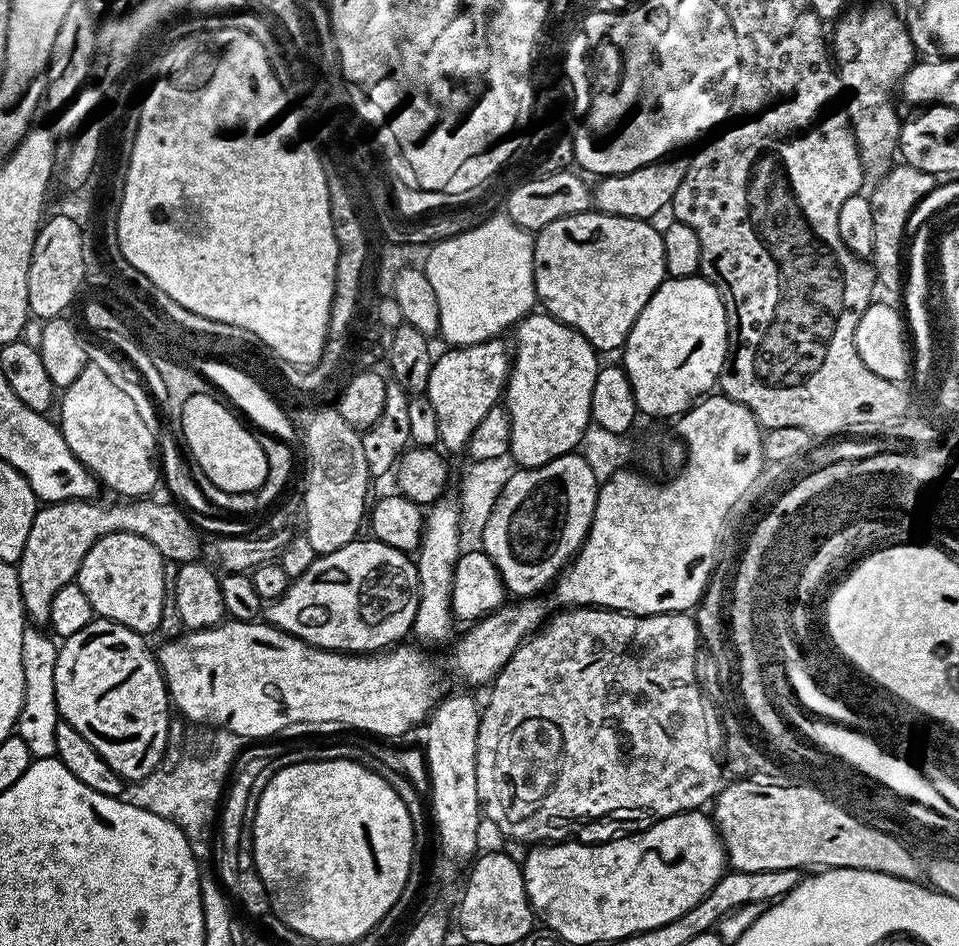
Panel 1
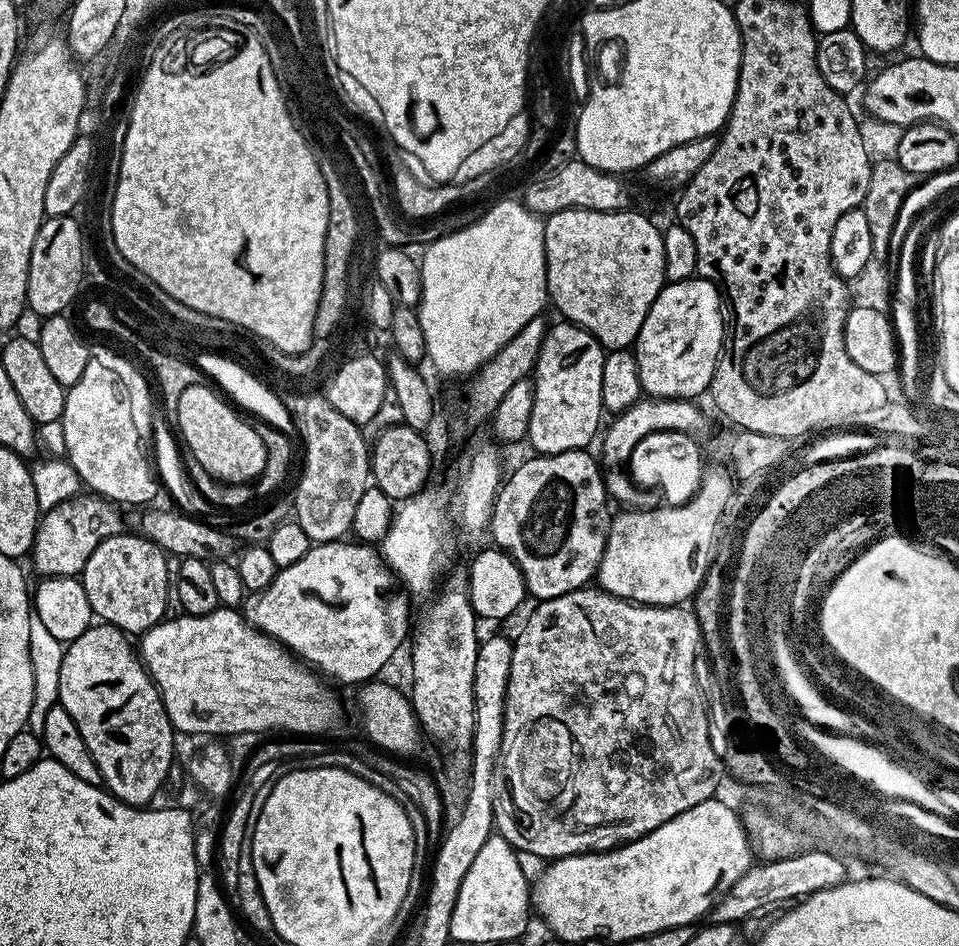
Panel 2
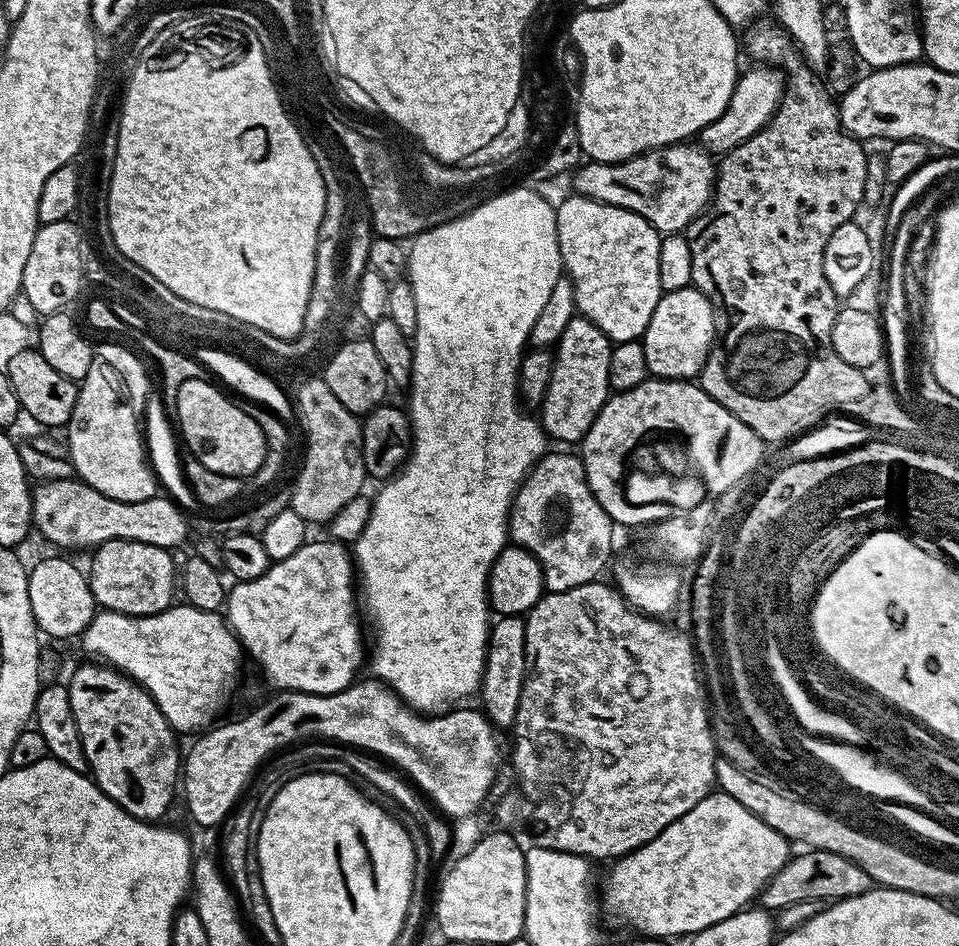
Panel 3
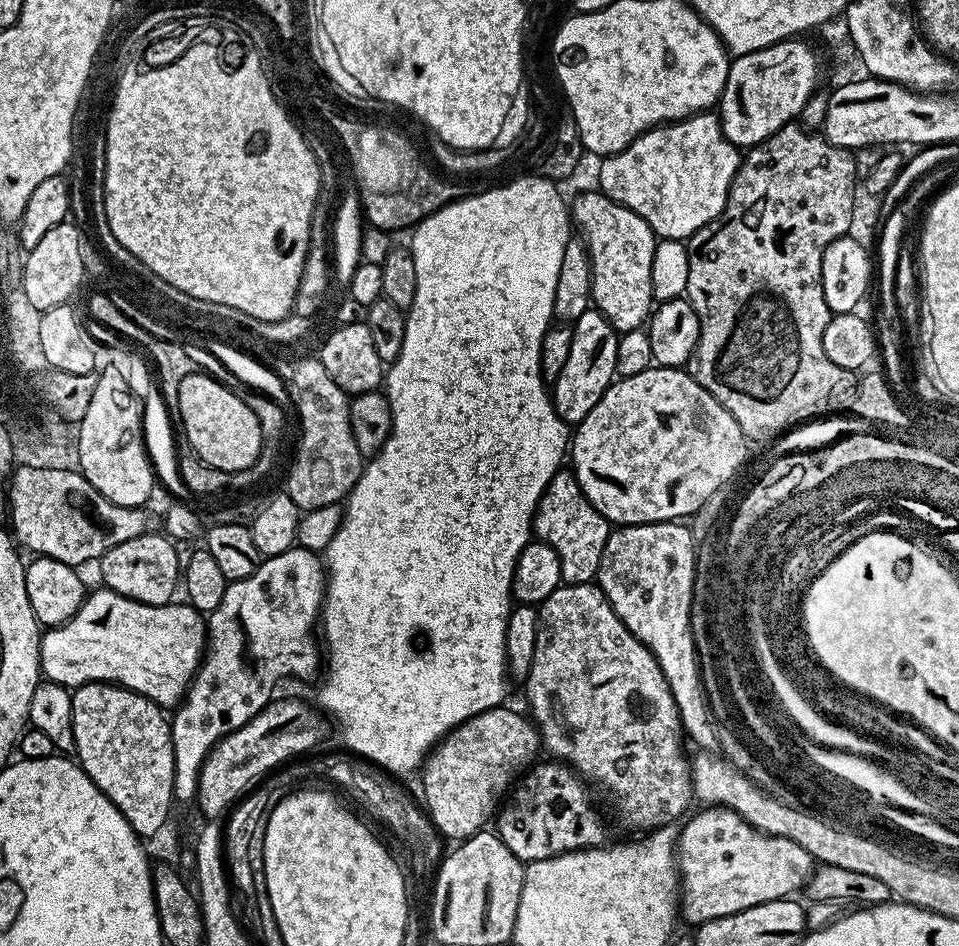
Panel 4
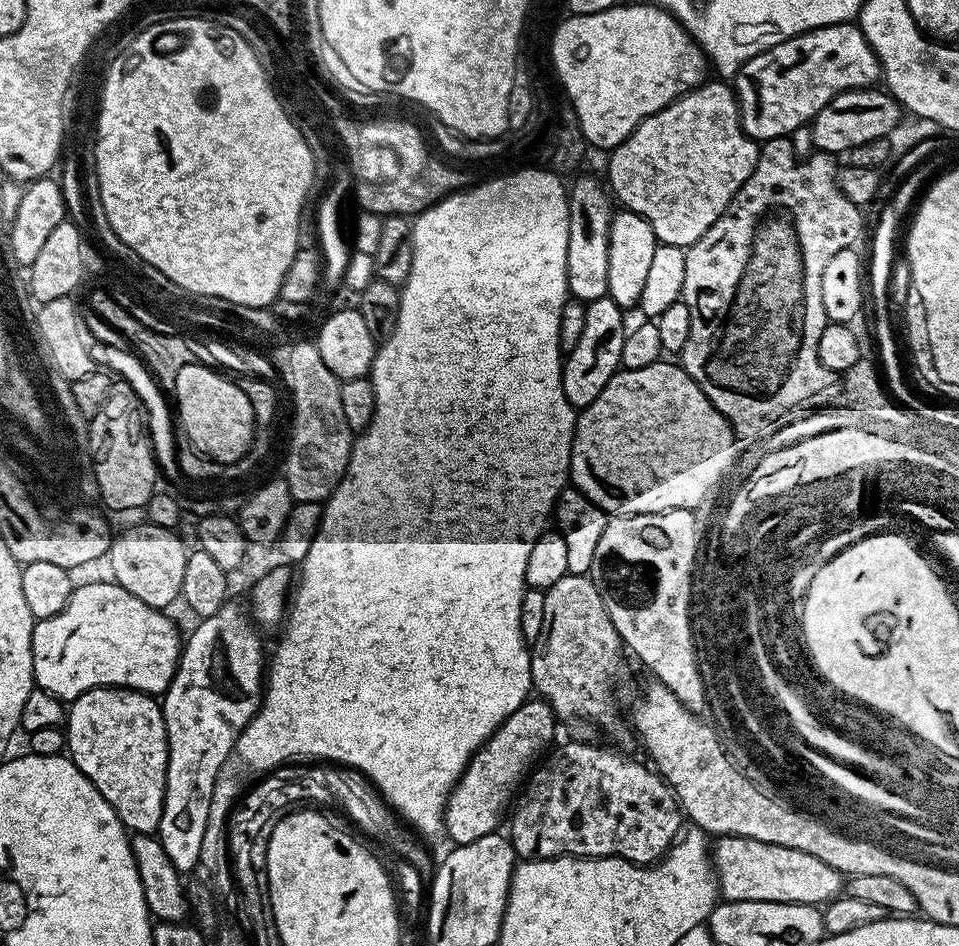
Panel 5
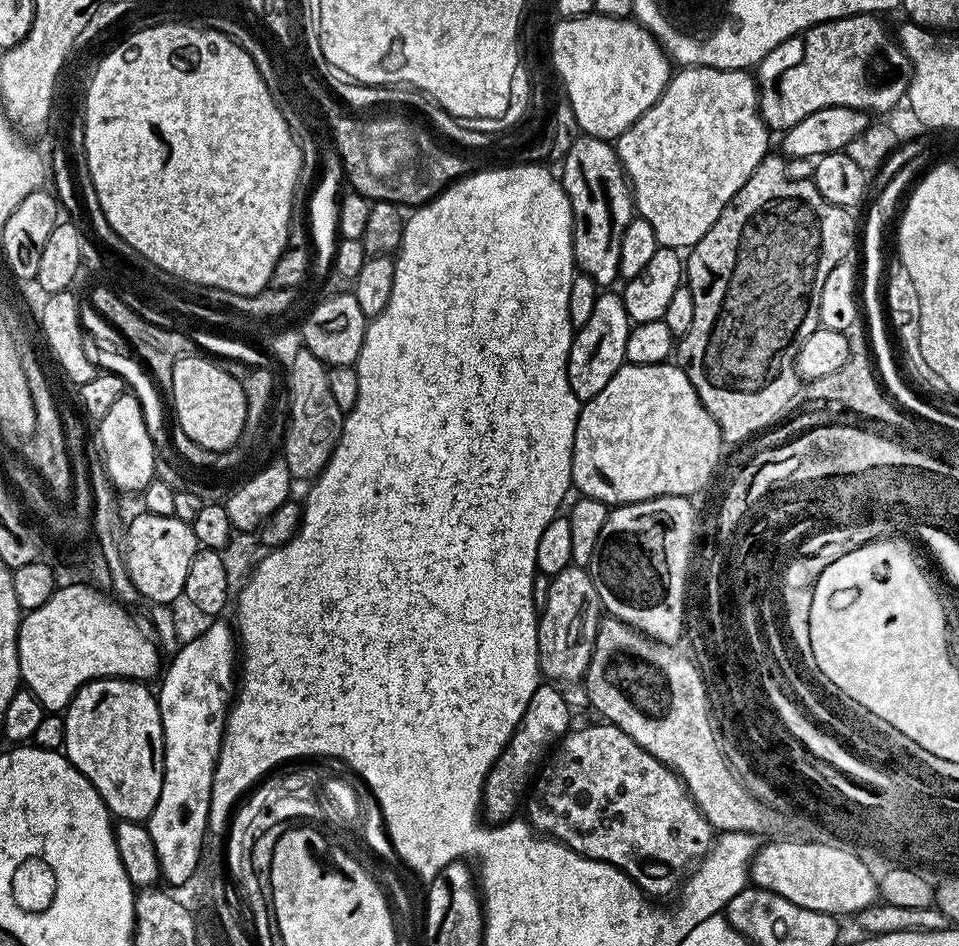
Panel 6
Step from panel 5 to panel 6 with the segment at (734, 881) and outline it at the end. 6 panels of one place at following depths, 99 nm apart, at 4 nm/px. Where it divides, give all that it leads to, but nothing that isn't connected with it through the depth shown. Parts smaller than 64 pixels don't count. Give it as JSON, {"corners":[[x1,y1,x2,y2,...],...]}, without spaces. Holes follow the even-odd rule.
{"corners":[[776,840,773,844,768,844,765,846,757,847,756,849,756,857,752,859,752,863,750,865,750,880,755,887,765,888,766,890,770,890,774,894,778,894,782,898,786,898,790,902,794,902,794,906,802,906,806,910,818,910,819,912,825,912,826,914,830,914,831,916,835,916,837,918,843,918,844,915,849,912,849,914,855,914,863,910,866,906,870,906,871,904,877,903,878,900,878,880,874,875,872,876,872,872,867,868,866,865,863,864,862,861,859,860,858,857,855,856,853,849,851,847,848,848,835,848,832,844,803,844,800,840]]}

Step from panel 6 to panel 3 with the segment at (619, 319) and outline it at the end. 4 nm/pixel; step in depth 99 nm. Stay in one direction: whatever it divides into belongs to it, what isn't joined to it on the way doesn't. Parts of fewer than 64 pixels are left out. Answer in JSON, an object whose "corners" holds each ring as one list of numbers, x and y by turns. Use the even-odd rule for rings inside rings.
{"corners":[[579,314,572,319,570,326,566,326,566,330,562,330,562,338,554,346,554,370,550,386,538,412,540,425,553,441,561,440,564,443,561,445,572,446,583,440,598,410,608,401,612,345,612,341,602,334,602,330,598,330,598,326,594,326,594,322]]}

